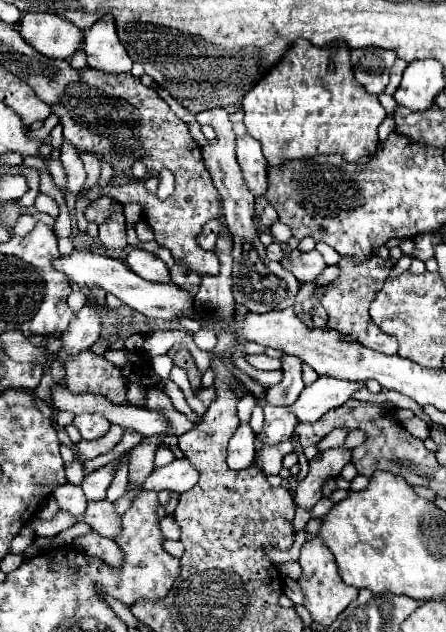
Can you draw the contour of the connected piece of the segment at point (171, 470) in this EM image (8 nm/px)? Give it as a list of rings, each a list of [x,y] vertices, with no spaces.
[[[173,460],[171,464],[163,466],[163,468],[155,468],[153,474],[145,480],[145,484],[138,485],[129,482],[127,491],[142,488],[155,492],[167,490],[167,492],[187,492],[191,490],[199,480],[199,472],[185,460]]]

